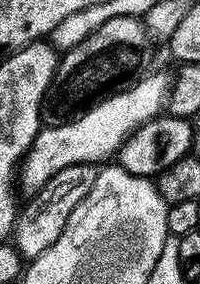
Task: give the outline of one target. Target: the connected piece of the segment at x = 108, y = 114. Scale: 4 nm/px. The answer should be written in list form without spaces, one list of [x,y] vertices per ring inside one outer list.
[[[147,72],[141,81],[131,89],[120,91],[104,103],[92,107],[83,117],[75,117],[73,121],[65,121],[63,125],[48,125],[39,128],[34,142],[26,150],[20,166],[20,189],[26,195],[33,195],[56,175],[56,171],[64,171],[64,167],[73,165],[98,165],[106,163],[117,154],[118,148],[137,131],[144,123],[159,116],[167,108],[168,94],[172,81],[162,73]]]

